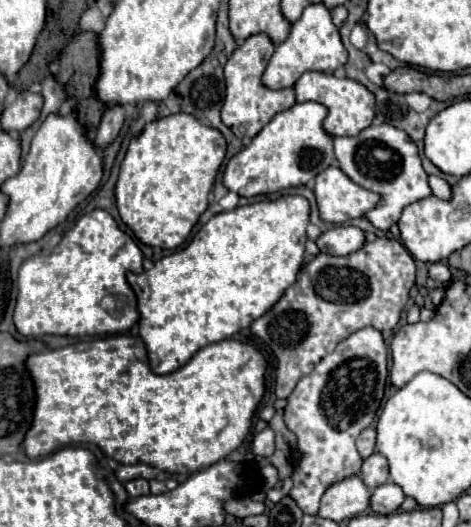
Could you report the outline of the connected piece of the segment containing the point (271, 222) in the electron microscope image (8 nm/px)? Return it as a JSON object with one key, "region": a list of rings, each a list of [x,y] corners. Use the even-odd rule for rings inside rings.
{"region":[[[296,194],[280,196],[280,198],[276,198],[276,200],[262,200],[262,202],[254,202],[254,204],[246,204],[246,206],[236,206],[234,210],[226,210],[226,212],[220,212],[220,214],[212,216],[212,218],[200,228],[200,232],[192,238],[192,242],[190,242],[184,250],[178,250],[178,252],[174,252],[174,254],[170,254],[170,256],[164,256],[164,258],[158,260],[150,270],[144,270],[142,274],[132,274],[132,272],[130,272],[130,274],[128,274],[128,282],[130,282],[132,290],[134,290],[136,296],[138,296],[140,338],[142,338],[144,344],[146,344],[148,360],[150,360],[152,372],[156,372],[156,374],[170,374],[170,372],[182,368],[200,348],[238,334],[240,330],[248,328],[256,318],[260,318],[262,314],[266,314],[266,312],[280,300],[280,296],[286,292],[286,288],[288,288],[290,284],[294,284],[294,280],[296,280],[296,276],[298,276],[298,270],[302,268],[304,244],[306,244],[306,240],[308,240],[308,234],[306,234],[308,222],[310,222],[310,202],[308,202],[304,196],[296,196]]]}

